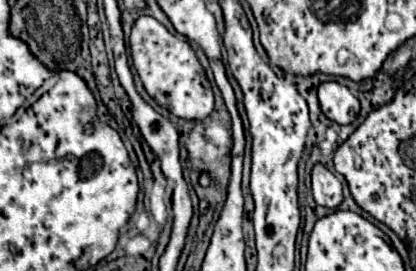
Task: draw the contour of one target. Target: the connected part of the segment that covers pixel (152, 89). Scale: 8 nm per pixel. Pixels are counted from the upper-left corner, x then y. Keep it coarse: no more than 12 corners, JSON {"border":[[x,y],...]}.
{"border":[[138,17],[130,51],[146,93],[185,120],[212,85],[185,37]]}

